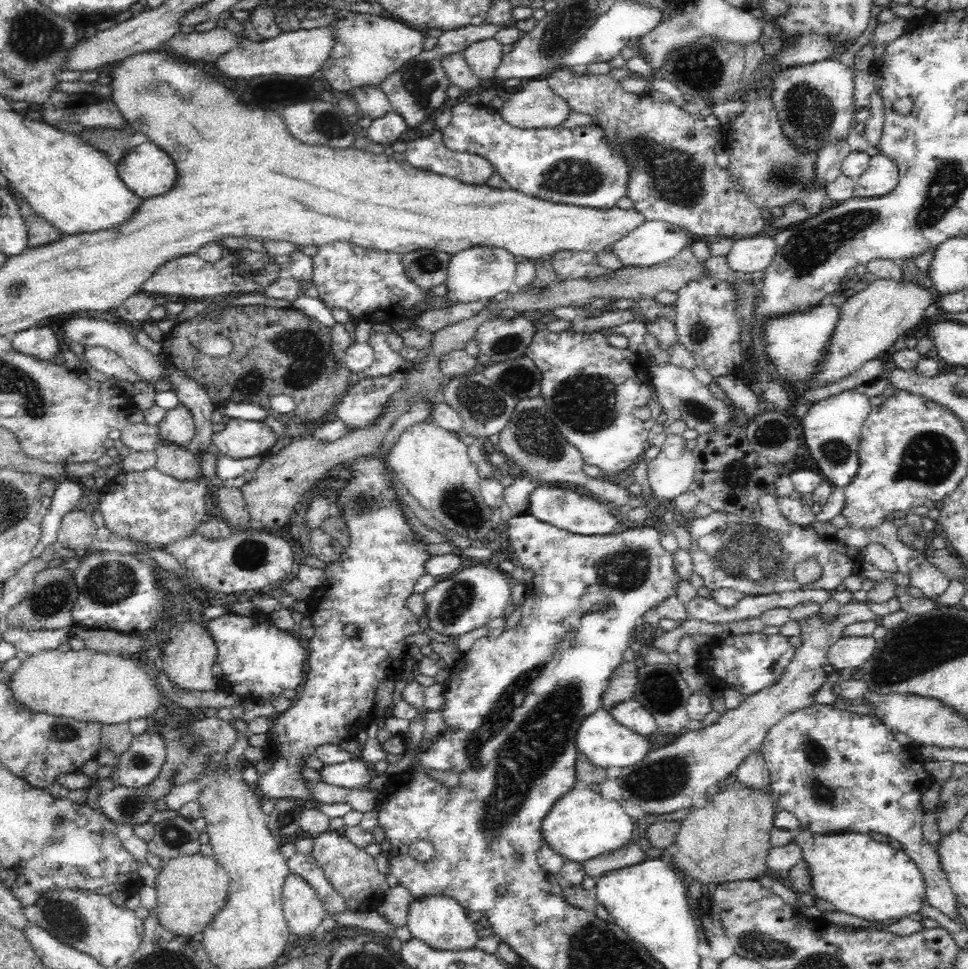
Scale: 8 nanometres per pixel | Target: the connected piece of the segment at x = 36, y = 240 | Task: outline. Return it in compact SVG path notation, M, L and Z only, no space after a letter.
M16 198L19 203L20 214L24 217L25 228L28 231L27 248L39 248L54 244L58 240L62 240L67 234L44 220L33 208L23 201Z

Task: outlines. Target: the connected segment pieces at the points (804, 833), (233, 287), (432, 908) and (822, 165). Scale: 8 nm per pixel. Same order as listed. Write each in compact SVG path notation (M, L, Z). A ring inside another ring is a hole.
M799 828L793 841L800 846L801 860L807 864L812 877L813 894L834 905L836 911L868 921L900 920L918 913L927 901L926 882L918 865L904 849L894 849L889 843L874 840L864 833L815 833Z
M224 248L220 260L208 263L197 253L188 253L174 257L161 264L152 276L142 284L141 292L157 296L159 294L174 294L194 300L227 299L235 295L251 295L260 293L269 284L275 283L285 273L280 268L279 259L267 250L254 251L251 249L229 250Z
M428 896L415 898L409 904L408 930L412 938L424 942L435 950L460 952L475 948L479 940L476 933L476 924L469 918L468 912L450 896Z
M846 139L825 144L817 154L815 184L826 187L834 182L842 174L841 166L849 152Z

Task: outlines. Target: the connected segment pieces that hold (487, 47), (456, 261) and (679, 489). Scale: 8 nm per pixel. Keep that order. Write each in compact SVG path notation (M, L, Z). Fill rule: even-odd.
M494 37L481 40L463 51L464 59L478 78L490 79L502 62L502 47Z
M474 247L451 255L447 280L446 301L474 302L500 297L504 292L516 292L515 283L517 263L515 256L504 248Z
M667 434L666 441L661 446L657 458L648 462L648 481L655 496L667 504L674 501L676 496L689 490L695 475L696 460L692 451L686 447L686 440L676 434Z

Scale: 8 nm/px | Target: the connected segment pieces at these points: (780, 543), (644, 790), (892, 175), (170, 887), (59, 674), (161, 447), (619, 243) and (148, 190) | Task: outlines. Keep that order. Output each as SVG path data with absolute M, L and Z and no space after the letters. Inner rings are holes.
M764 495L759 498L762 514L758 518L744 518L736 516L733 512L713 511L705 517L696 517L687 530L692 536L692 562L693 572L702 576L704 585L708 590L716 591L720 588L732 589L750 596L767 595L770 593L788 592L792 588L822 589L836 592L842 588L844 578L856 574L860 570L861 552L840 543L835 538L820 538L813 526L800 527L794 522L786 520L777 507L777 496ZM814 559L822 566L822 574L816 582L800 585L793 576L793 570L799 562Z
M854 601L841 605L836 616L823 616L818 612L809 619L798 621L802 643L795 648L786 672L771 685L746 696L738 707L727 709L714 724L698 730L687 729L672 743L648 752L639 763L622 768L618 784L623 800L640 804L646 813L651 814L670 814L692 806L694 798L708 794L706 789L711 784L734 774L748 753L761 750L761 742L770 726L786 713L814 704L816 692L827 681L824 664L829 648L843 637L842 632L850 624L868 621L879 622L880 618L867 603Z
M884 154L872 155L869 167L855 180L855 198L887 196L899 181L899 166Z
M192 853L172 857L162 862L156 876L157 908L154 910L160 924L177 936L192 938L203 933L213 916L224 908L228 900L229 877L214 856Z
M88 648L79 651L70 649L67 652L56 649L29 655L27 659L22 660L20 668L13 673L8 685L12 687L14 697L36 714L52 714L103 725L122 724L138 718L147 719L156 714L161 701L165 700L154 680L150 680L150 676L140 668L140 665L138 666L135 658L102 654Z
M159 438L154 451L158 457L155 468L160 472L168 473L169 476L182 480L204 478L200 468L201 460L188 448L182 447L182 445L165 444Z
M644 221L632 232L617 240L612 252L621 260L623 266L649 267L674 258L684 248L690 246L693 237L683 228L660 221Z
M150 141L132 148L117 167L120 179L143 200L166 195L178 179L172 157Z

